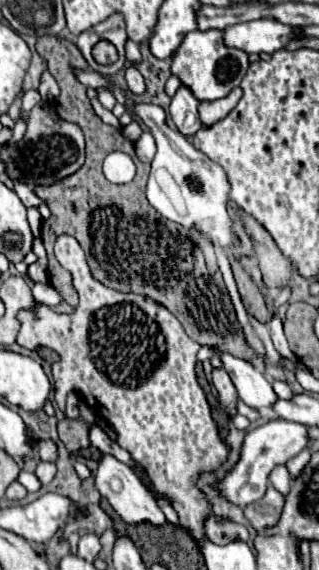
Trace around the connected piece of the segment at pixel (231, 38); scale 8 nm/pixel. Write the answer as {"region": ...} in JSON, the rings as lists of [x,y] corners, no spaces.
{"region":[[[251,20],[243,24],[233,24],[223,30],[223,42],[225,46],[243,50],[247,54],[251,52],[265,52],[273,54],[275,50],[281,50],[291,38],[295,38],[293,26],[285,26],[277,20]]]}

